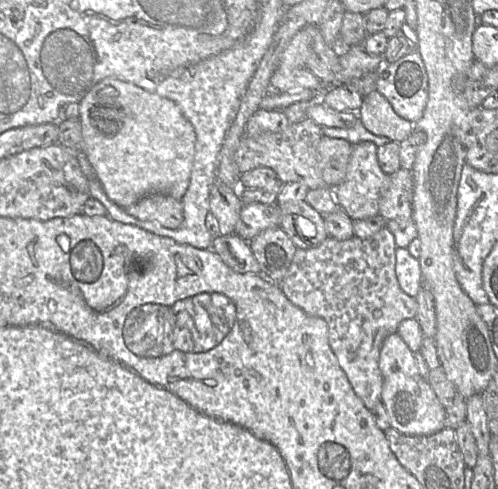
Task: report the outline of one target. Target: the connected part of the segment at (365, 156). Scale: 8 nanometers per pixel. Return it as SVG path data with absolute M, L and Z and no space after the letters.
M372 142L353 145L345 179L336 187L332 187L332 193L338 207L353 221L376 216L379 213L380 193L388 175L381 170L378 164L377 148Z

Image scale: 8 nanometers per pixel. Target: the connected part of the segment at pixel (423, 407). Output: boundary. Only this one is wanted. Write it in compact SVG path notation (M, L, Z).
M397 332L384 339L379 368L383 376L382 403L392 428L405 435L431 435L446 428L443 405L428 380L420 375L413 352Z

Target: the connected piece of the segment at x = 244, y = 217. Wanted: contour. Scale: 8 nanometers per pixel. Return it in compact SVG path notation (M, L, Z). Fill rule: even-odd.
M243 204L234 234L250 241L261 231L279 227L281 212L276 204Z

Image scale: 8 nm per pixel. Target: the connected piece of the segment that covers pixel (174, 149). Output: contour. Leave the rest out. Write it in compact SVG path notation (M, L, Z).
M106 78L94 85L79 102L79 121L83 153L107 197L116 205L125 209L154 193L167 194L178 200L183 198L191 178L196 134L176 103L132 83Z

